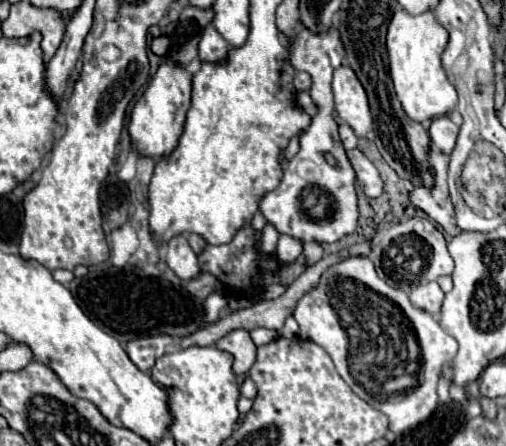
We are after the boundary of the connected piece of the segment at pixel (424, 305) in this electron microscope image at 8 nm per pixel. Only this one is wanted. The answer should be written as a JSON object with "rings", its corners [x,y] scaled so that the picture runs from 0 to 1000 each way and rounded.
{"rings":[[[848,632],[840,641],[824,641],[812,659],[808,659],[812,677],[820,677],[820,686],[828,686],[832,695],[844,695],[848,704],[864,709],[872,686],[875,686],[875,650],[868,646],[864,632]]]}

